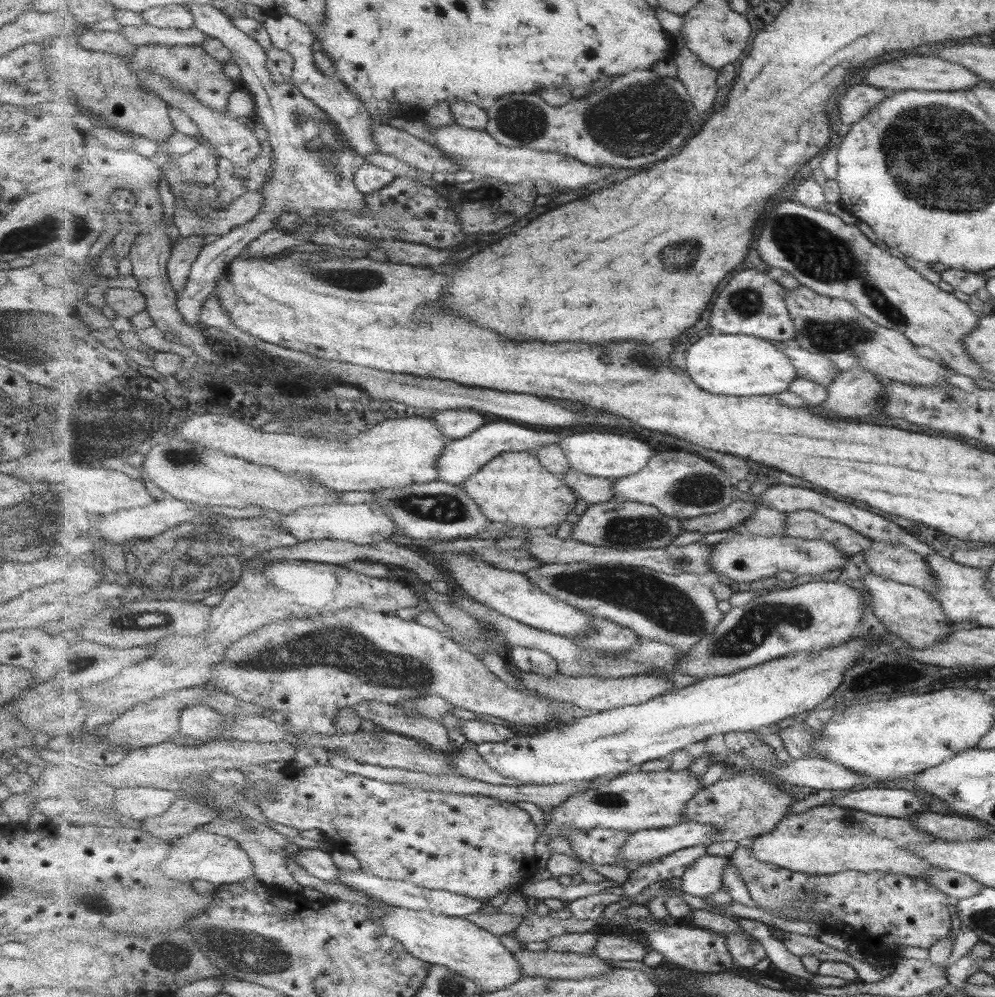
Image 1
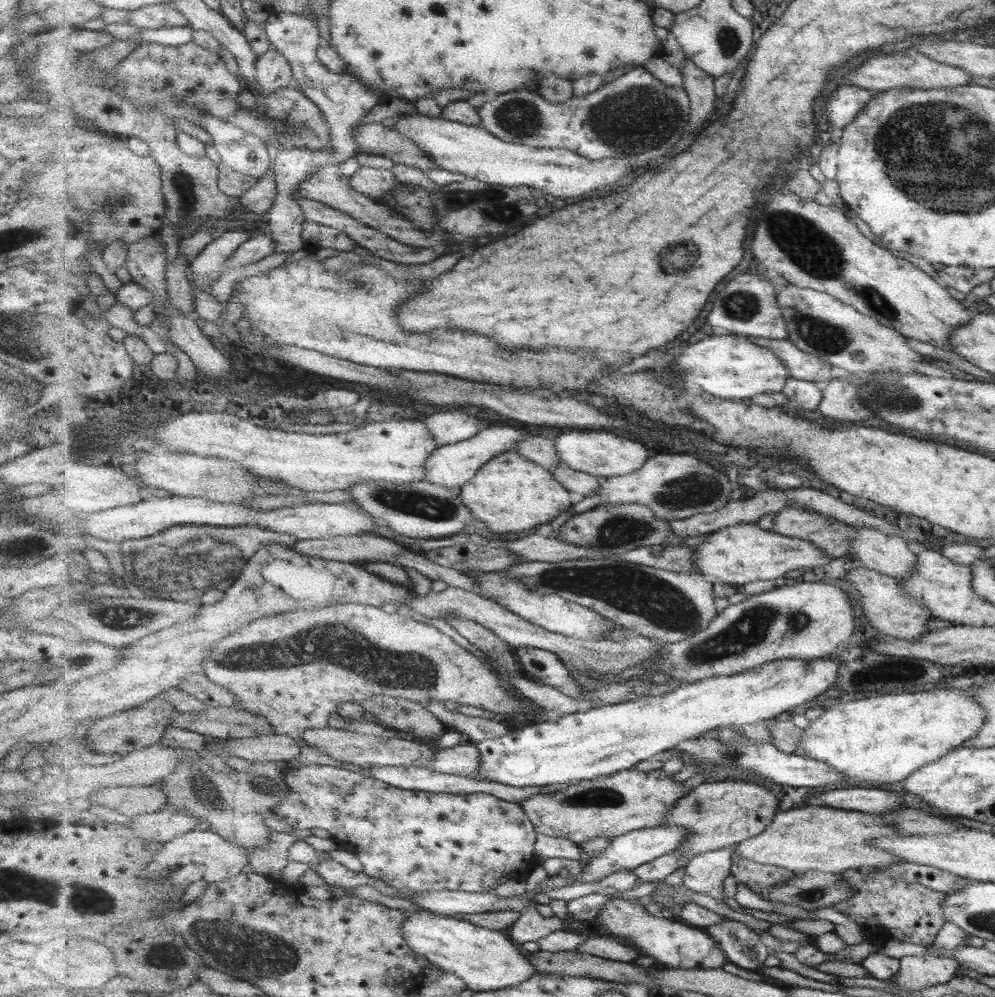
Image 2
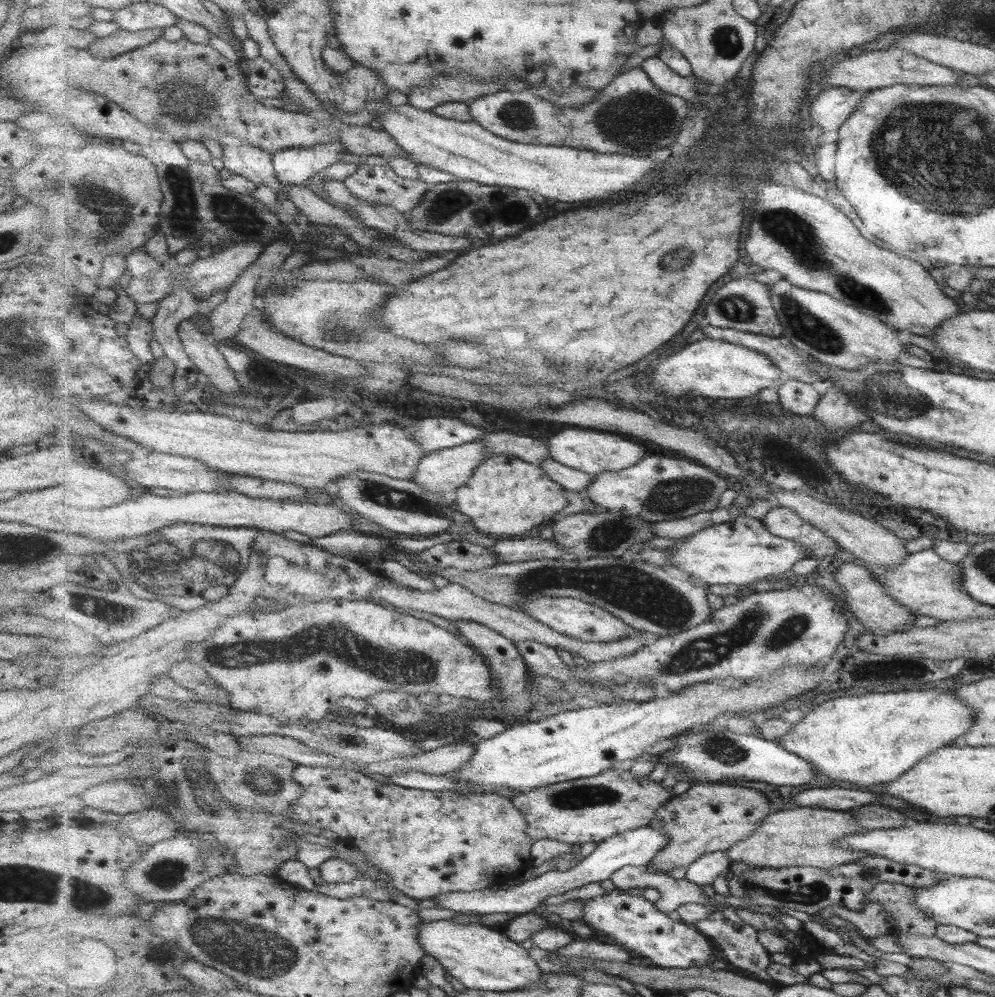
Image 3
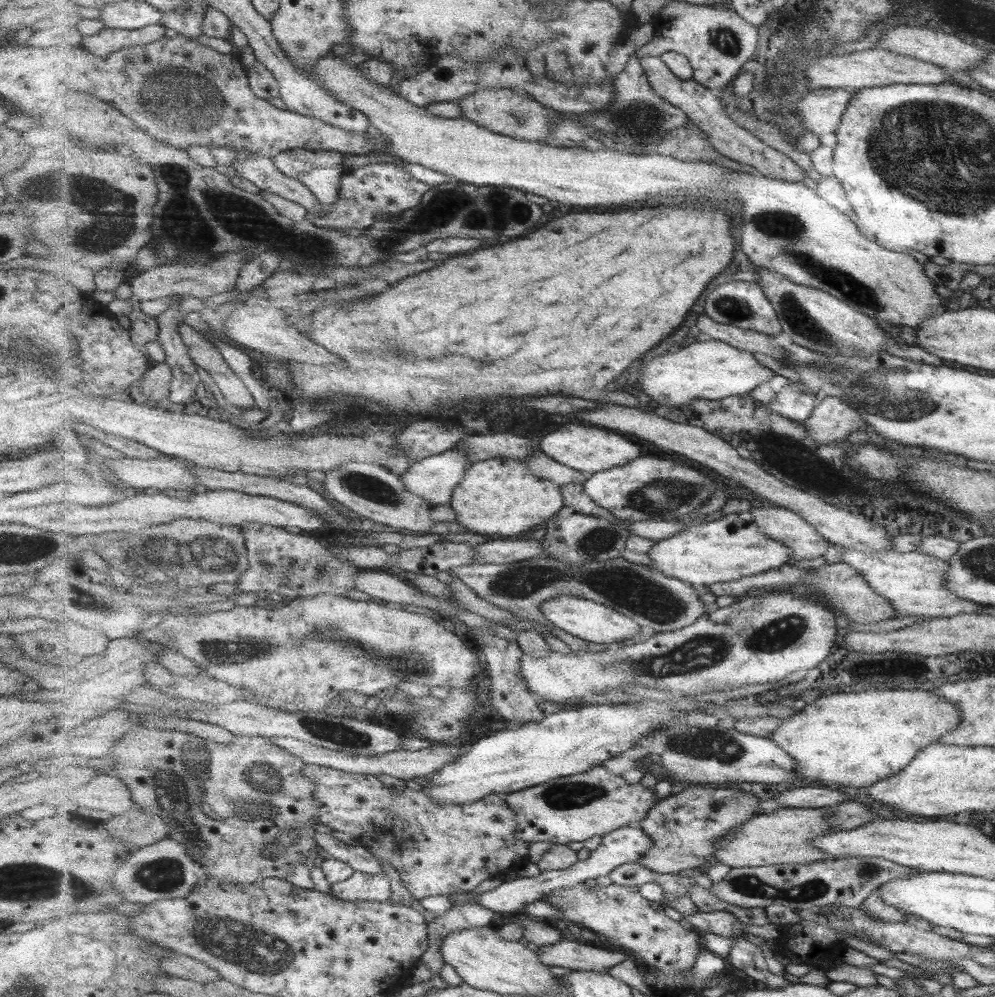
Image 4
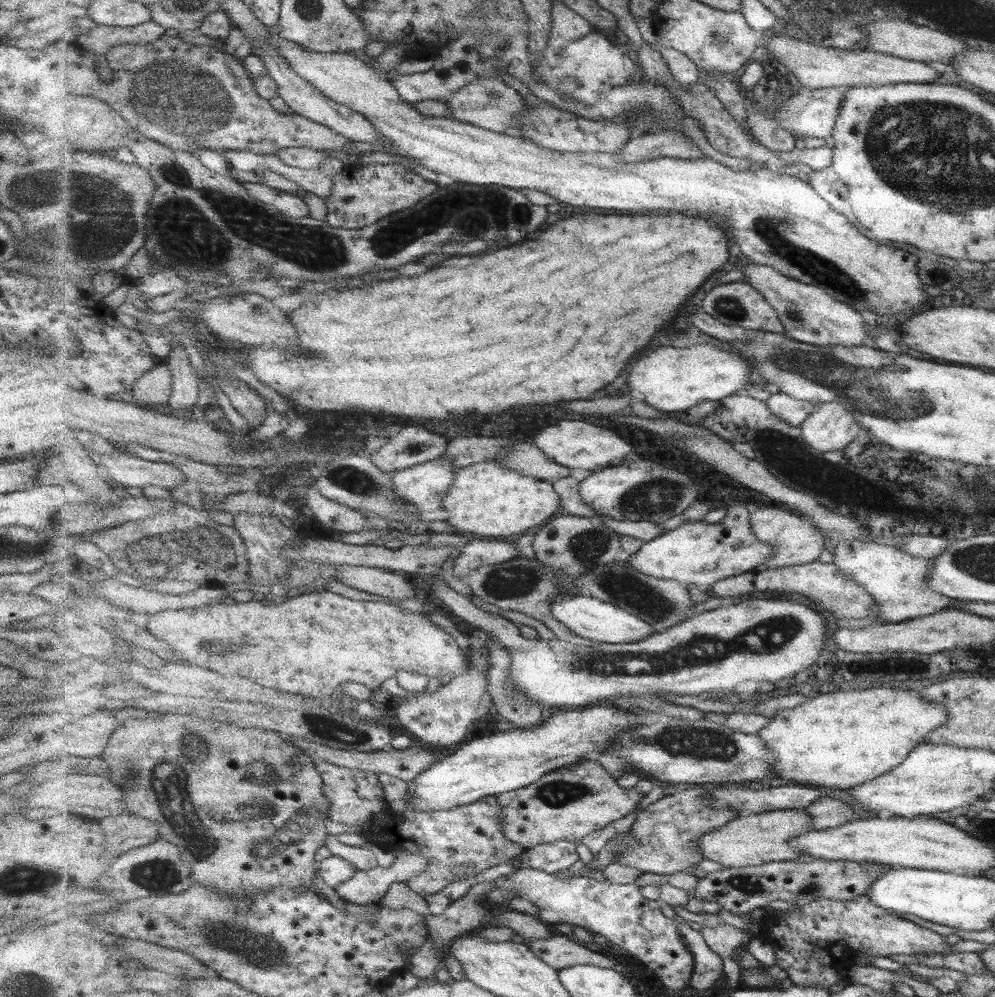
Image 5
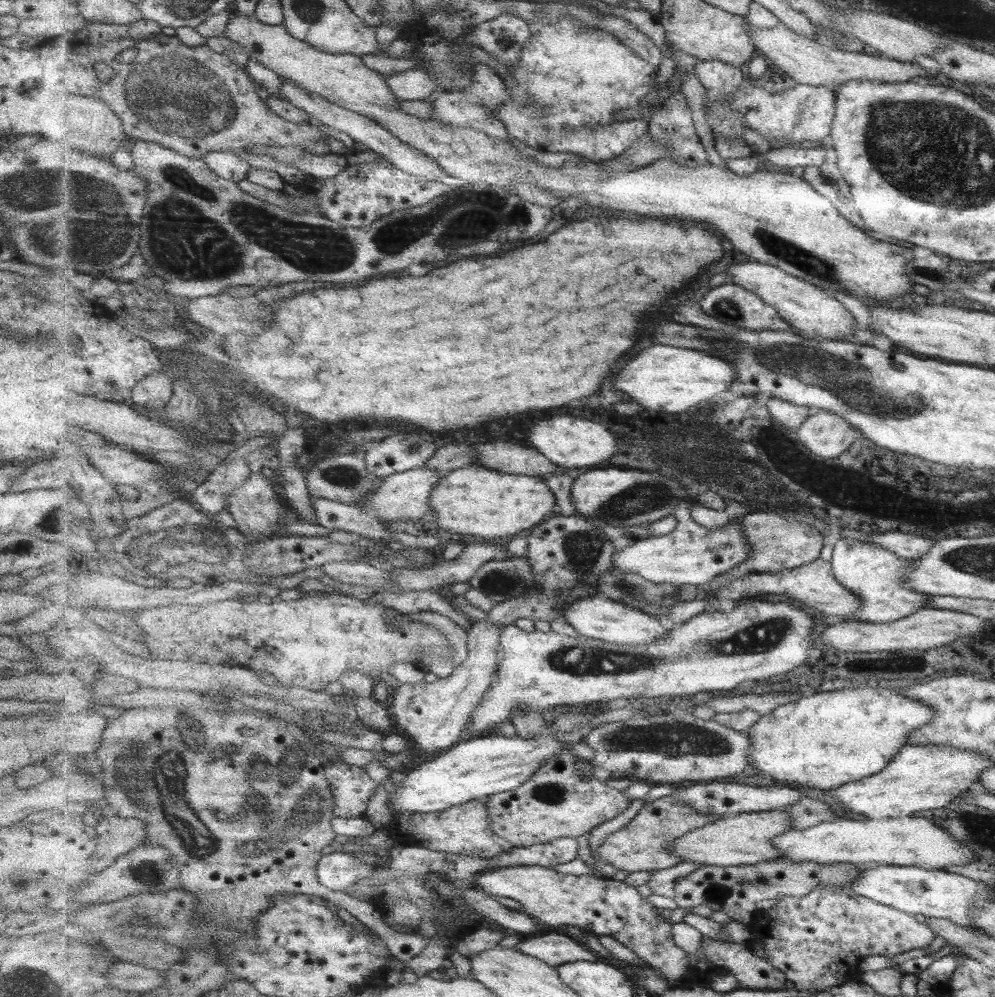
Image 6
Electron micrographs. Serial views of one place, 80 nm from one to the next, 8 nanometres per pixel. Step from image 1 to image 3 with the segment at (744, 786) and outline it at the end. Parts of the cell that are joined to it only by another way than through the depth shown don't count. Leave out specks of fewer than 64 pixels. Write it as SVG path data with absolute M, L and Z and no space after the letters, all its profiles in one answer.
M695 782L691 789L677 795L657 811L650 827L667 833L667 846L650 862L659 873L673 868L687 868L699 857L717 851L727 851L739 841L756 833L758 826L769 817L772 808L767 796L753 788L725 786L720 783Z

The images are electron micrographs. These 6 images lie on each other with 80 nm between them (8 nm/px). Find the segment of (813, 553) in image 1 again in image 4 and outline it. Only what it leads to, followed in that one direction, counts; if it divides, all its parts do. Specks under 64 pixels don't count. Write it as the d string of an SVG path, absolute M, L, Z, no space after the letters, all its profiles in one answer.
M752 510L729 513L713 522L701 524L700 521L696 521L689 523L688 529L682 530L675 537L656 542L648 552L651 561L648 565L652 569L660 570L667 576L683 579L683 582L706 590L710 585L741 580L742 578L763 574L791 563L791 548L783 546L783 542L777 542L769 537L763 534L760 526L755 522Z

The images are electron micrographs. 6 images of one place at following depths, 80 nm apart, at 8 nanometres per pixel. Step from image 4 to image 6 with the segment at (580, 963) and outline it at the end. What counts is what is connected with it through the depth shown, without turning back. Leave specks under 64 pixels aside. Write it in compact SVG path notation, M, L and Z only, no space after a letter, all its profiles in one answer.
M539 934L535 936L521 937L515 946L531 956L536 956L557 968L568 962L587 960L598 962L603 960L586 945L563 934Z

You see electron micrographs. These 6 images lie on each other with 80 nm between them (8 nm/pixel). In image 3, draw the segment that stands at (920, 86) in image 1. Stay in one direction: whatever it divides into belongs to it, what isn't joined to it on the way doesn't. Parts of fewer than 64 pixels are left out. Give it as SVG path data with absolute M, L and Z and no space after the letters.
M877 50L877 52L865 52L861 56L847 58L839 62L835 68L829 70L827 74L827 84L835 86L851 87L851 90L866 92L871 89L885 88L895 84L919 84L919 86L937 86L937 84L955 84L959 80L957 72L927 62L925 58L913 56L911 52L905 50Z

